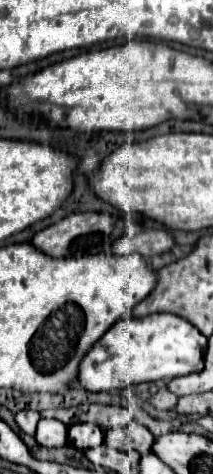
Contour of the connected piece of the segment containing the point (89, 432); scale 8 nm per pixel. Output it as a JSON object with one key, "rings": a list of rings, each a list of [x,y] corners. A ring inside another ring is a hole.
{"rings":[[[78,422],[78,424],[68,426],[68,444],[72,444],[78,450],[98,446],[98,444],[102,444],[102,440],[104,440],[104,432],[96,424]]]}

